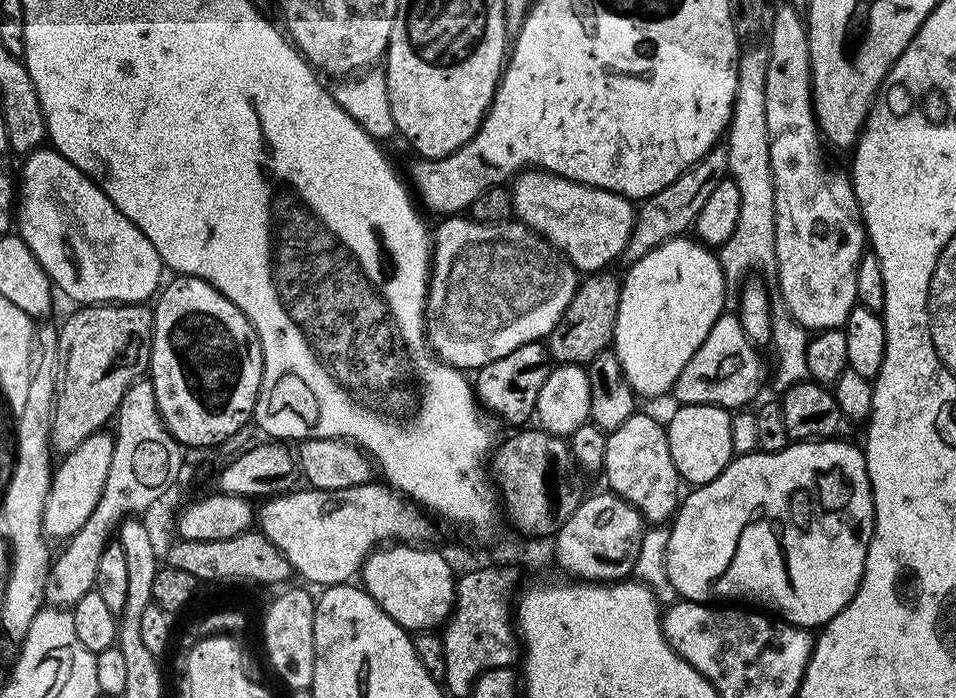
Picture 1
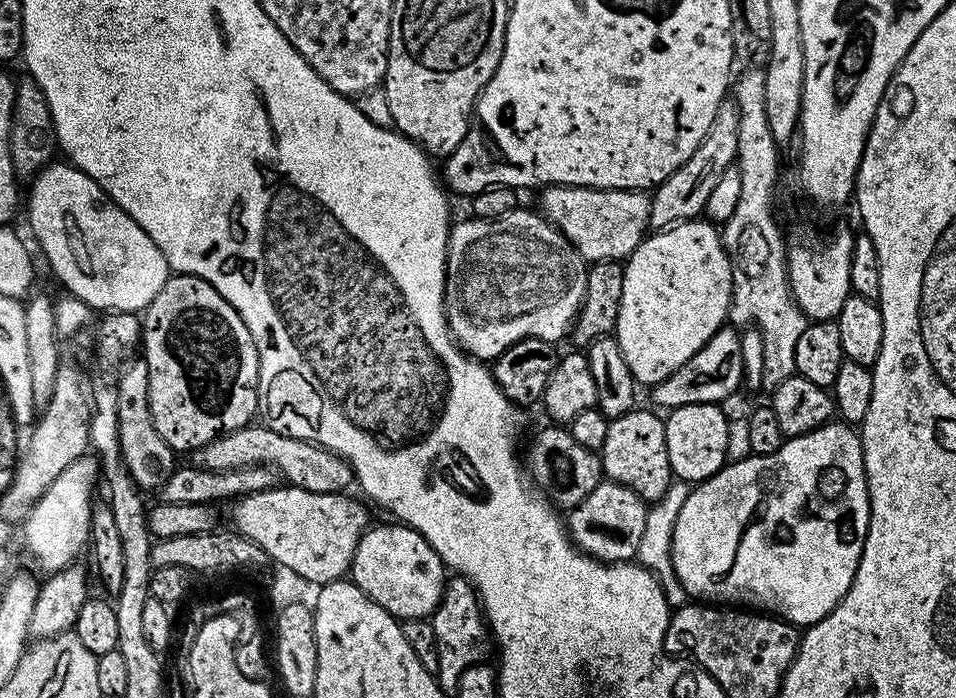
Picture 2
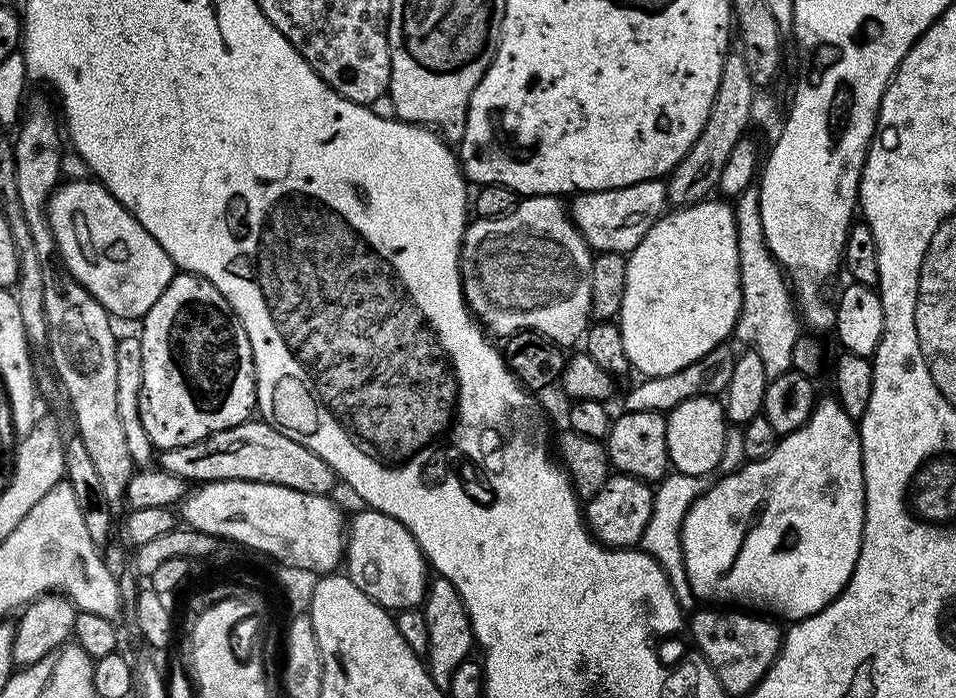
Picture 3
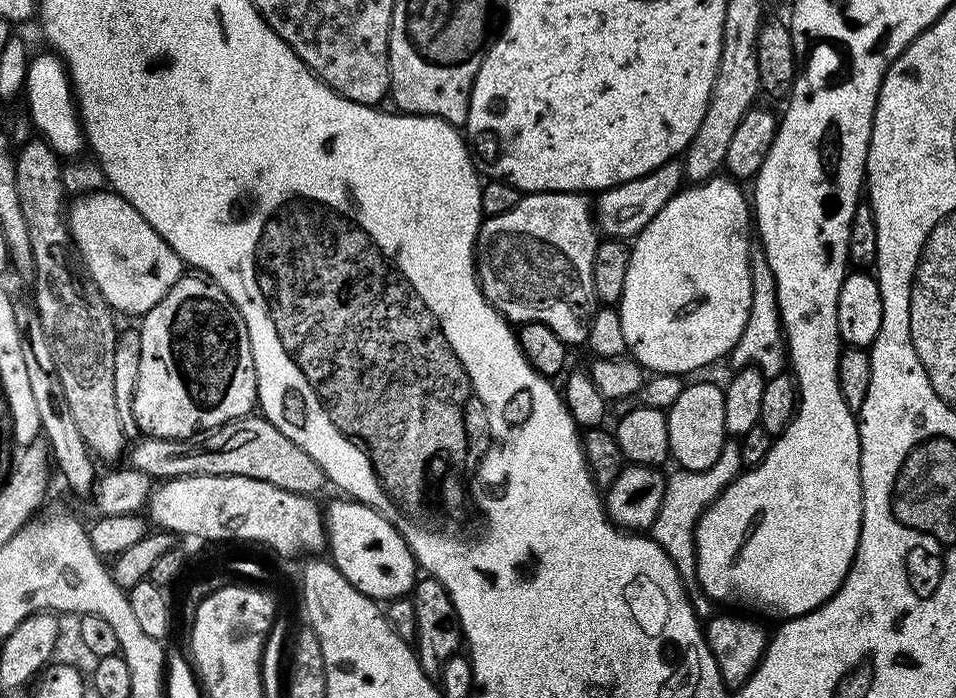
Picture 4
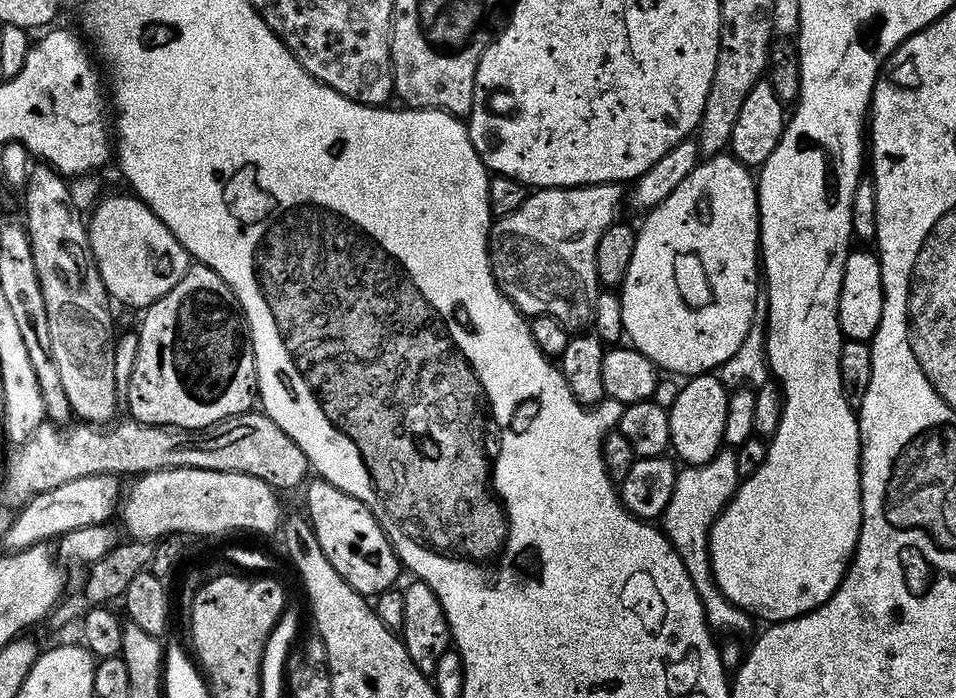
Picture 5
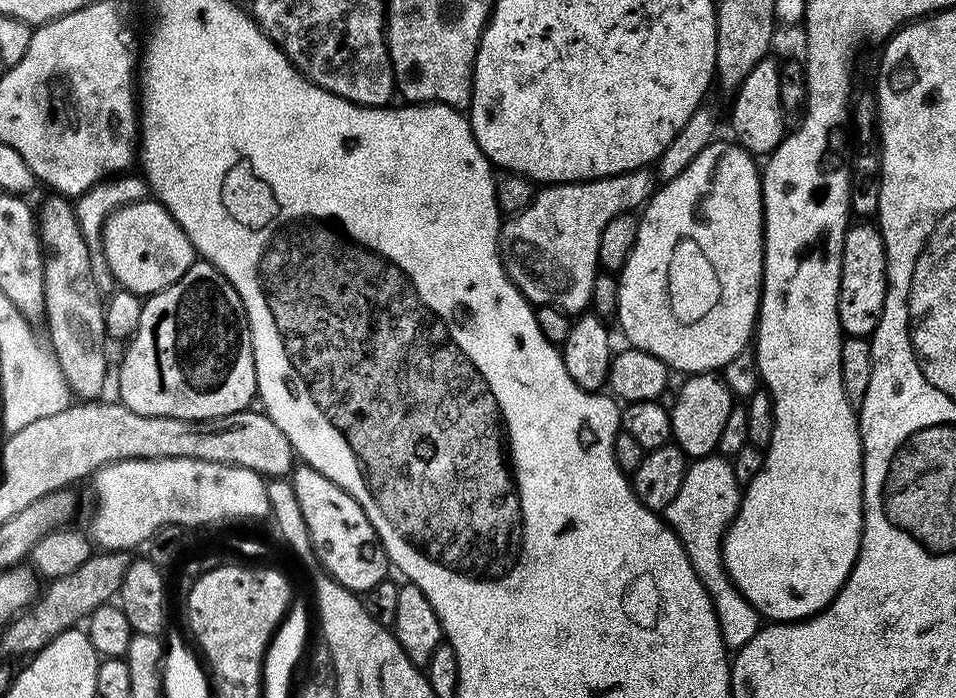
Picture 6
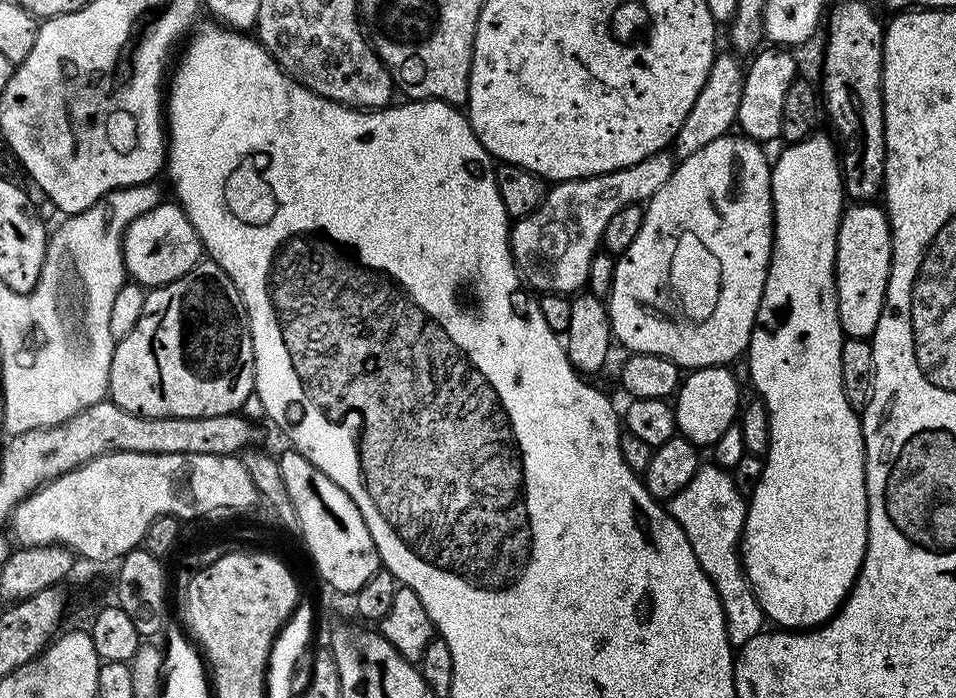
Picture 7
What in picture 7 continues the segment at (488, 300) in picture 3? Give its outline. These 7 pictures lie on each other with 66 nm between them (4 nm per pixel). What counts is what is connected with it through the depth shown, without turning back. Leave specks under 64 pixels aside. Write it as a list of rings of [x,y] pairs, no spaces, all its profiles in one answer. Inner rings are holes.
[[[665,150],[617,172],[553,183],[542,206],[538,206],[534,214],[515,221],[510,228],[508,246],[525,285],[540,294],[579,293],[588,283],[590,262],[601,247],[606,222],[610,222],[622,206],[651,200],[666,182],[670,182],[670,174],[677,163],[677,157]]]

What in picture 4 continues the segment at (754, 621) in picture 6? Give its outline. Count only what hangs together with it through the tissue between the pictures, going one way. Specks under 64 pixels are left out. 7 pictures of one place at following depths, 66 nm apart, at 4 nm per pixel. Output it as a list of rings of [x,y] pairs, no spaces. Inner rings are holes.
[[[728,438],[724,441],[722,454],[718,454],[714,466],[706,470],[686,470],[680,468],[673,476],[666,479],[666,494],[662,494],[662,506],[658,506],[658,518],[654,518],[650,535],[662,550],[666,550],[666,558],[674,562],[674,570],[684,583],[684,592],[688,595],[688,601],[692,603],[692,609],[696,611],[701,621],[707,622],[714,615],[714,602],[700,588],[698,574],[696,573],[696,527],[702,518],[702,514],[716,501],[740,475],[744,463],[740,453],[739,443],[735,439]]]

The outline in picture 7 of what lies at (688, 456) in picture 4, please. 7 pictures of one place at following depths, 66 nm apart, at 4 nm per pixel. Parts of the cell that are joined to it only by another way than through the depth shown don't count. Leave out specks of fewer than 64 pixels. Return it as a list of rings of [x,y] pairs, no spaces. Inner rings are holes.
[[[728,366],[697,368],[681,379],[674,396],[676,426],[679,435],[685,436],[690,443],[697,446],[714,445],[718,438],[722,438],[722,434],[726,434],[726,430],[737,423],[742,399],[740,400],[740,384],[732,370]]]

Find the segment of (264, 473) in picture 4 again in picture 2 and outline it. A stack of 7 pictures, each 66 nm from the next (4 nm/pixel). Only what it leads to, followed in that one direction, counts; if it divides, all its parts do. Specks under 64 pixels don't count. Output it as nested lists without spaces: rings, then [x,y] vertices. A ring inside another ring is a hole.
[[[245,426],[219,436],[209,444],[195,449],[191,453],[191,463],[197,468],[205,468],[211,472],[221,472],[231,468],[241,468],[251,464],[265,464],[267,468],[275,468],[281,477],[284,476],[293,488],[305,488],[314,494],[343,493],[349,483],[353,483],[352,465],[343,456],[334,454],[329,448],[321,448],[308,440],[290,438],[286,434],[278,434],[267,426],[252,428]]]

